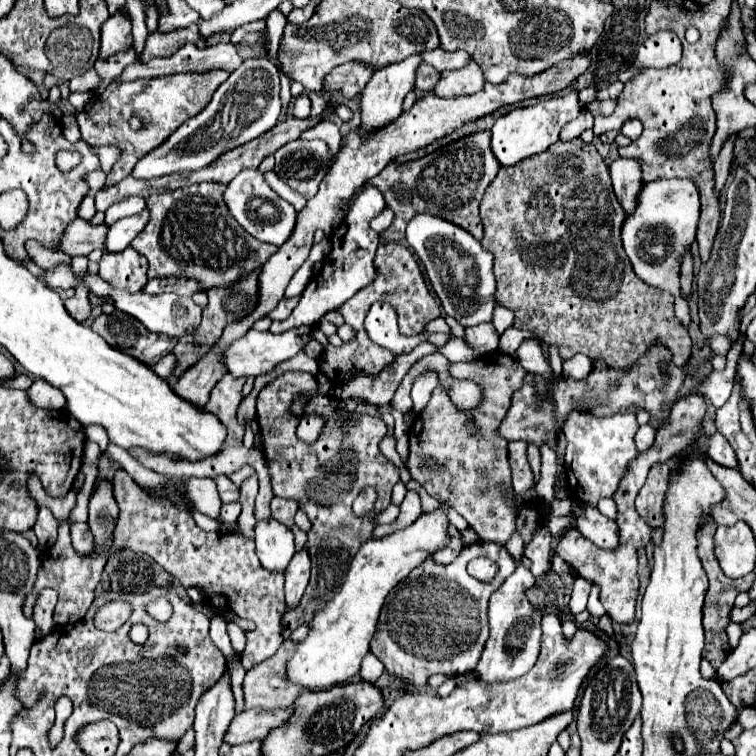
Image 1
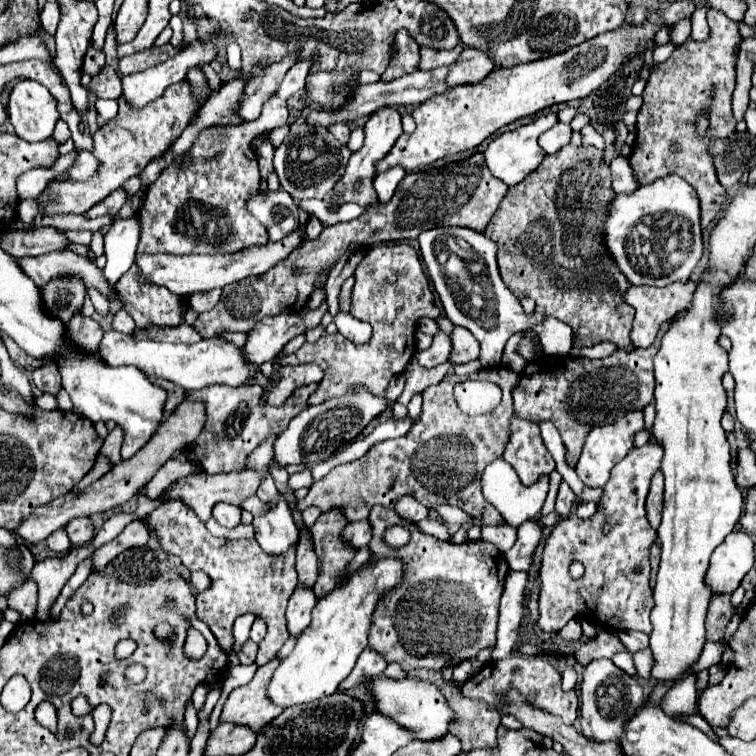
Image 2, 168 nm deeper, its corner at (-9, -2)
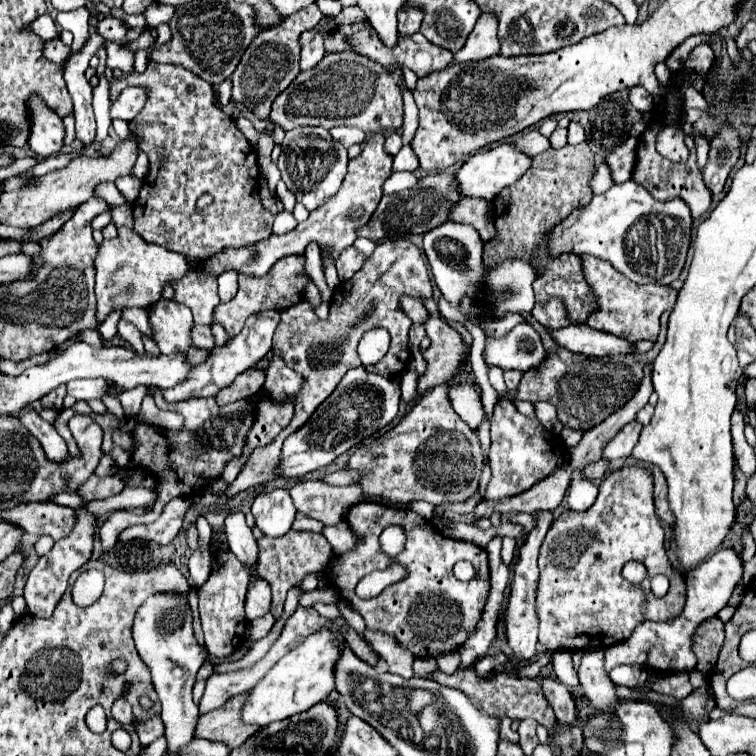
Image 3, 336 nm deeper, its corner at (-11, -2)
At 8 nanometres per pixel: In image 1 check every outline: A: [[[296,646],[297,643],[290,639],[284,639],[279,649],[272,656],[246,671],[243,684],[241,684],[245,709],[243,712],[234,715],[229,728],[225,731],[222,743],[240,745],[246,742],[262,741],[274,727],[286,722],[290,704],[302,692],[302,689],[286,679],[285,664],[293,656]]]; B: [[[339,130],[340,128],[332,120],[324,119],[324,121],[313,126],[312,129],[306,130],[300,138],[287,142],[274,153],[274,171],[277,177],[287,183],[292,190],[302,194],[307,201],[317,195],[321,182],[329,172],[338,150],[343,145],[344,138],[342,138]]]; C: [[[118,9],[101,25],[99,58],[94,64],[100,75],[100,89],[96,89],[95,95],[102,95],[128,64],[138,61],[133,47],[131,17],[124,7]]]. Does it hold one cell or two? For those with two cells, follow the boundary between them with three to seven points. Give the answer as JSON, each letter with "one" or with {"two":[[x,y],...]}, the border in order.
{"A":{"two":[[288,708],[277,708],[271,711],[253,706],[245,709]]},"B":{"two":[[300,137],[305,139],[322,139],[328,145],[329,153],[335,155]]},"C":{"two":[[132,47],[120,50],[108,57],[99,58]]}}

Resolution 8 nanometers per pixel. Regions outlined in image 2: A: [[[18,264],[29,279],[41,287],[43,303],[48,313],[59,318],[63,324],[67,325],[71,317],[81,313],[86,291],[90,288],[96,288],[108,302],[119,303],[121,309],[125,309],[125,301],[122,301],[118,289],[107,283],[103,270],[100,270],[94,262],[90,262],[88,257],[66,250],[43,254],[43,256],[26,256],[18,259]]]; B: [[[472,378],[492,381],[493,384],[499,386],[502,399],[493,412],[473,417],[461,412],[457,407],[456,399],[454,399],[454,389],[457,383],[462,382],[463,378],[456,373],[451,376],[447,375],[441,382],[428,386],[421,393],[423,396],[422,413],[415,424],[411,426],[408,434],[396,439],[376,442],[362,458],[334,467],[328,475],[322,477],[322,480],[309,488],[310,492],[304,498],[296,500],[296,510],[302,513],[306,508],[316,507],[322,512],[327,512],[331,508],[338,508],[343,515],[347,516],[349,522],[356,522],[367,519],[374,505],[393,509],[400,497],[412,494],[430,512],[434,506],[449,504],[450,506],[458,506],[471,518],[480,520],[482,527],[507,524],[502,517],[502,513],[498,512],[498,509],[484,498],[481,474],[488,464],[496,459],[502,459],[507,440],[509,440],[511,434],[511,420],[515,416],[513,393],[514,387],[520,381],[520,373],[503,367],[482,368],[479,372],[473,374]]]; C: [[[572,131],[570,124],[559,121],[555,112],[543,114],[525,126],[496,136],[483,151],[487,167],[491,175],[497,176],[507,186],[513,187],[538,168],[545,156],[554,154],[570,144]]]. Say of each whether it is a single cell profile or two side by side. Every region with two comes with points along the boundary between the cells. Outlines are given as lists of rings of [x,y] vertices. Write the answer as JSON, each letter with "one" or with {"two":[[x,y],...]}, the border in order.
{"A":{"two":[[41,287],[51,279],[59,276],[72,276],[76,277],[86,290]]},"B":"one","C":{"two":[[559,121],[537,139],[540,147],[547,154]]}}

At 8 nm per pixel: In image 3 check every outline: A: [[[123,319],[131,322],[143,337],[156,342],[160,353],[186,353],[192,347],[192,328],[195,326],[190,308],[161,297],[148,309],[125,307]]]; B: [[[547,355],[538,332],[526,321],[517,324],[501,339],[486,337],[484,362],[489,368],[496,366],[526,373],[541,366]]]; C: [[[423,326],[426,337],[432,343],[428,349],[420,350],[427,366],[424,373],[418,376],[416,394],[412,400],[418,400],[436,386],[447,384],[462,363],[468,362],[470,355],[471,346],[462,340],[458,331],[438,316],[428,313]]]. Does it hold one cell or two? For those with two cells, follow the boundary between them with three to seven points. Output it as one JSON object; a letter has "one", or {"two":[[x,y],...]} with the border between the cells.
{"A":{"two":[[147,309],[150,324],[153,338]]},"B":"one","C":"one"}

